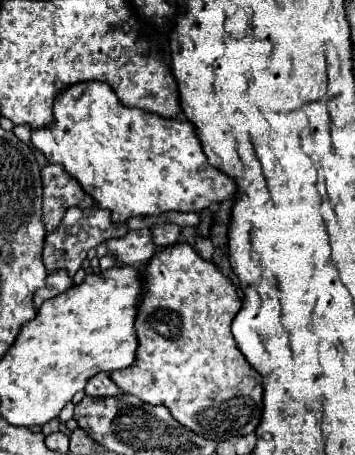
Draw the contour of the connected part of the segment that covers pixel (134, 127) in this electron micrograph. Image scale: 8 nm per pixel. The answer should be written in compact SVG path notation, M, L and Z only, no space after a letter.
M102 81L78 83L64 89L54 103L54 123L46 129L34 129L32 143L46 155L48 163L64 165L68 175L96 199L98 207L110 209L114 223L126 223L136 215L160 215L166 211L200 213L212 203L232 199L236 193L236 181L208 163L192 123L124 107L116 93Z

